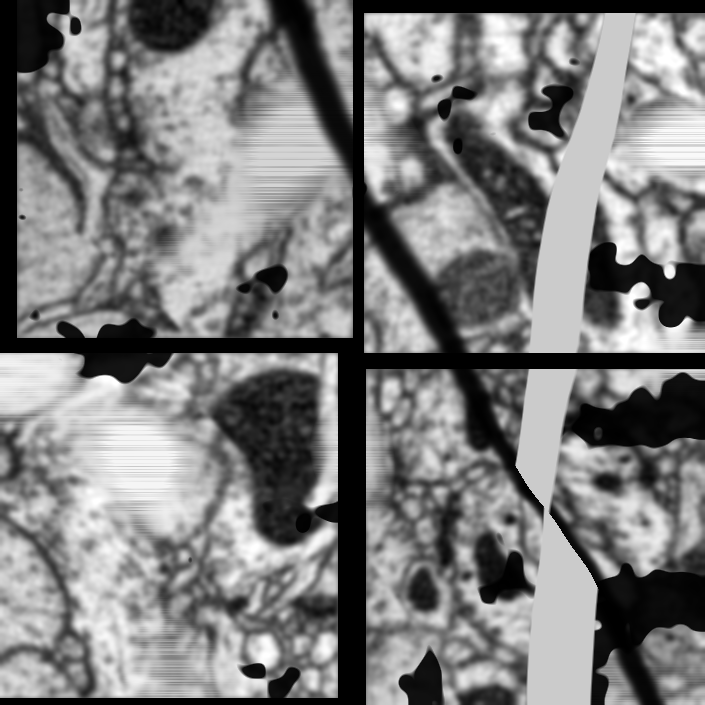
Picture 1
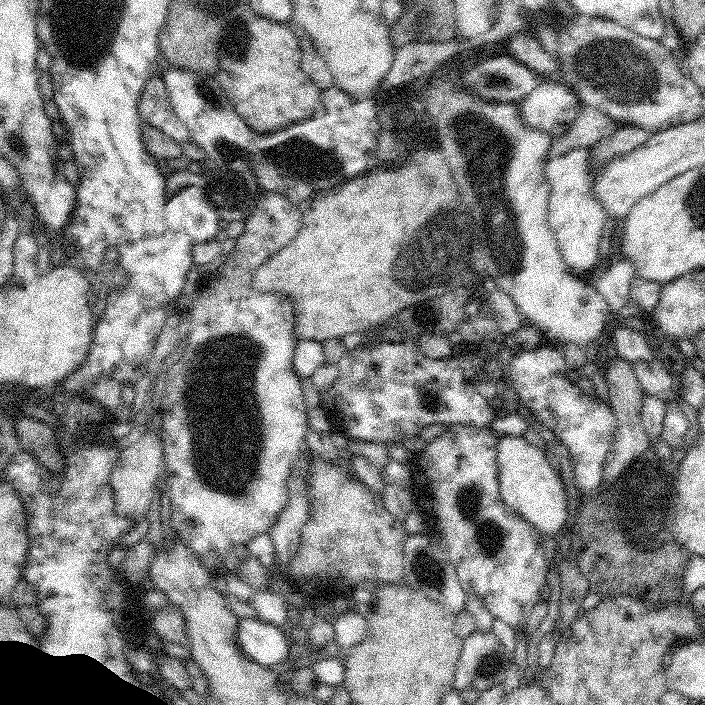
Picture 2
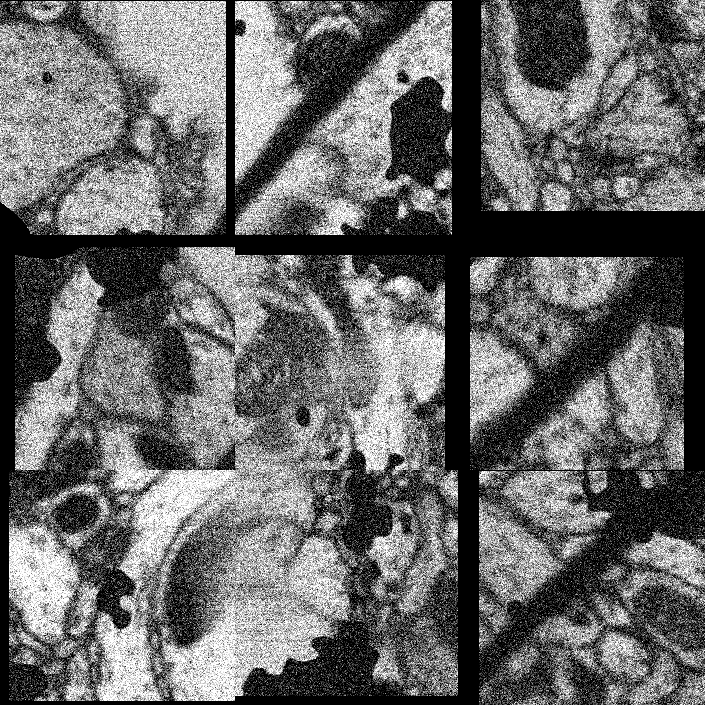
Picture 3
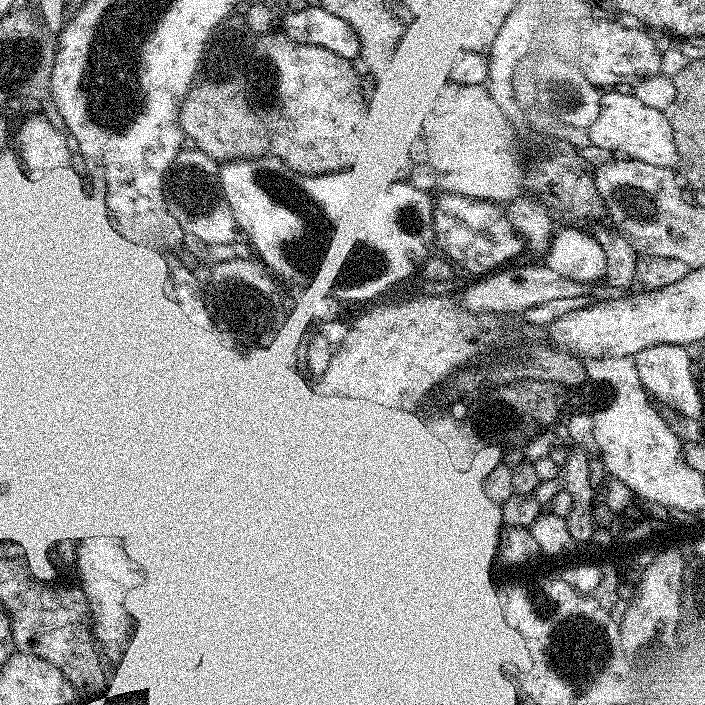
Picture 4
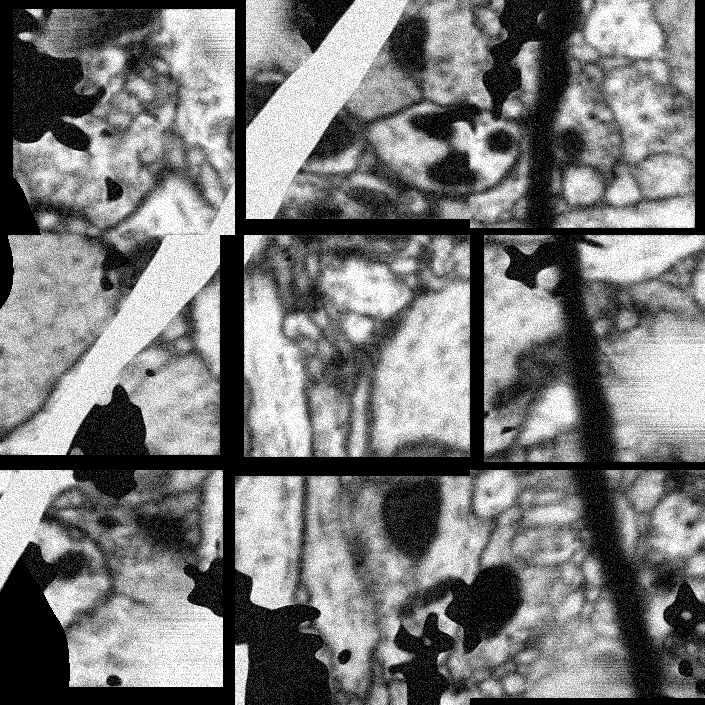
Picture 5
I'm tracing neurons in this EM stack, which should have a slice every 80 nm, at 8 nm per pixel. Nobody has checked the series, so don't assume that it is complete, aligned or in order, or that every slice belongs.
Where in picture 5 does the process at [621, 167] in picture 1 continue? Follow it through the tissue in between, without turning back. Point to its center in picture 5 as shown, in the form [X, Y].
[582, 184]

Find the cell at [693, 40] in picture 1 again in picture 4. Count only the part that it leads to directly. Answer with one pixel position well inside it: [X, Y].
[657, 92]

